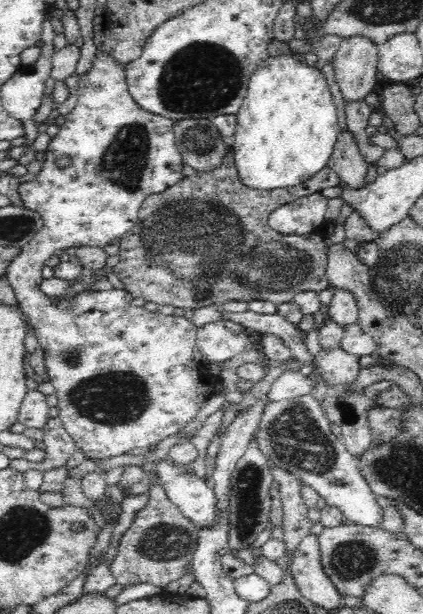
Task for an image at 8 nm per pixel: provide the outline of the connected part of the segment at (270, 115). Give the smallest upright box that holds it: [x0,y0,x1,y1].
[232,52,338,190]

